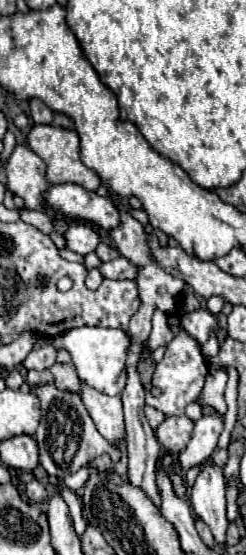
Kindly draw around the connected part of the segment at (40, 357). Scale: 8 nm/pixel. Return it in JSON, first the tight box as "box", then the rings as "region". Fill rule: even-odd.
{"box":[24,340,56,370],"region":[[[46,340],[46,344],[40,350],[32,350],[26,360],[24,366],[26,370],[46,370],[56,362],[56,348],[52,346],[50,340]]]}

